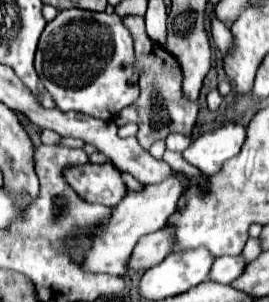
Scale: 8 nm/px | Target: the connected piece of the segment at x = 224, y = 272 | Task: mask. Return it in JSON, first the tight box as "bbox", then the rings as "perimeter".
{"bbox":[209,256,245,284],"perimeter":[[[217,256],[209,270],[209,280],[219,284],[231,284],[239,272],[243,272],[245,262],[241,256]]]}

